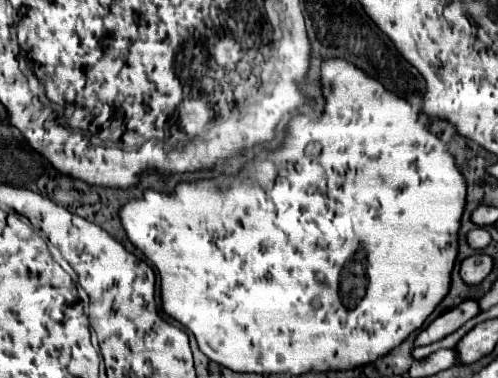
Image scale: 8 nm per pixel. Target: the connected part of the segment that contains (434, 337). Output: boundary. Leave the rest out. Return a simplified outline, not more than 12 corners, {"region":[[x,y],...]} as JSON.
{"region":[[463,301],[431,321],[415,337],[429,345],[457,331],[479,313],[477,301]]}

